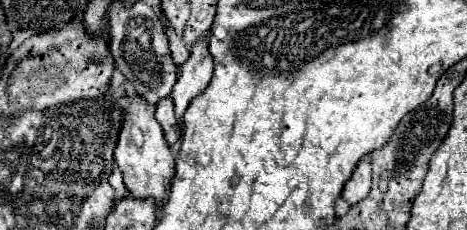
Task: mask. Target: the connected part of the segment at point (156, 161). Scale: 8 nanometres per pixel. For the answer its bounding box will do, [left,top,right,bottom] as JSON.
[114,95,174,207]

